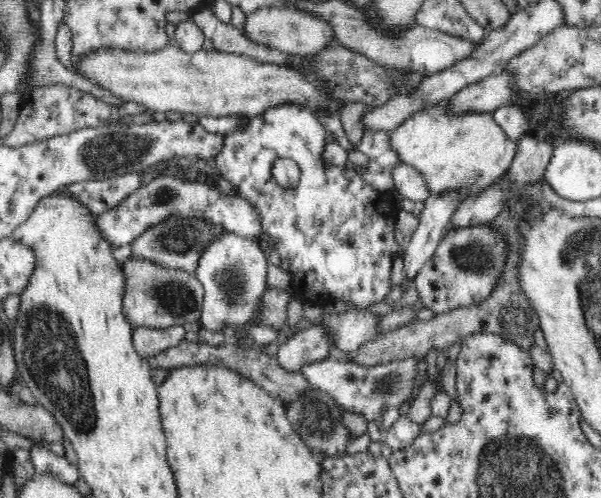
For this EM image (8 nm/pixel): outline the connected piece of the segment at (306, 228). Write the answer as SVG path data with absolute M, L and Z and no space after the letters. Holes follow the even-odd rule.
M283 102L274 106L266 108L264 111L259 112L258 115L248 120L246 125L241 128L231 131L229 134L224 135L223 145L221 150L215 155L216 168L215 170L233 187L238 188L238 192L243 197L247 197L250 201L253 201L254 205L257 205L258 213L261 213L262 217L262 232L264 237L269 239L275 244L275 249L278 250L280 258L286 259L290 264L289 274L292 276L292 293L297 295L303 301L332 301L332 299L340 299L344 303L353 305L355 309L359 311L368 311L374 303L380 303L386 299L386 295L390 293L392 289L392 267L394 260L401 255L401 252L405 250L405 246L399 245L396 242L395 222L397 221L398 209L395 202L390 199L388 194L382 194L380 191L376 191L373 187L368 185L354 169L347 169L346 166L336 167L328 164L324 160L324 147L326 147L326 128L318 121L315 114L312 113L304 104L296 104L294 102ZM280 158L293 159L297 166L300 168L301 176L300 183L296 187L291 189L284 189L274 179L272 175L272 167L274 167L274 161Z

